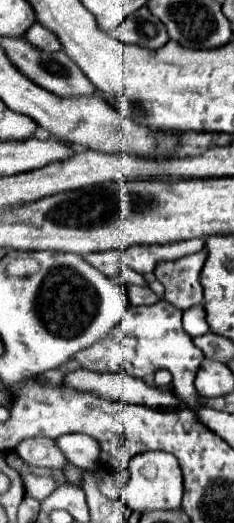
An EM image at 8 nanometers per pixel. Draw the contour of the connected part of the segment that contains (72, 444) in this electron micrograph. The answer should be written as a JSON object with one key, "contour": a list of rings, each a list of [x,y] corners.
{"contour":[[[86,434],[60,436],[60,438],[56,438],[56,446],[68,458],[68,462],[78,468],[90,470],[90,468],[98,466],[100,446],[96,446],[94,438],[88,438]]]}

